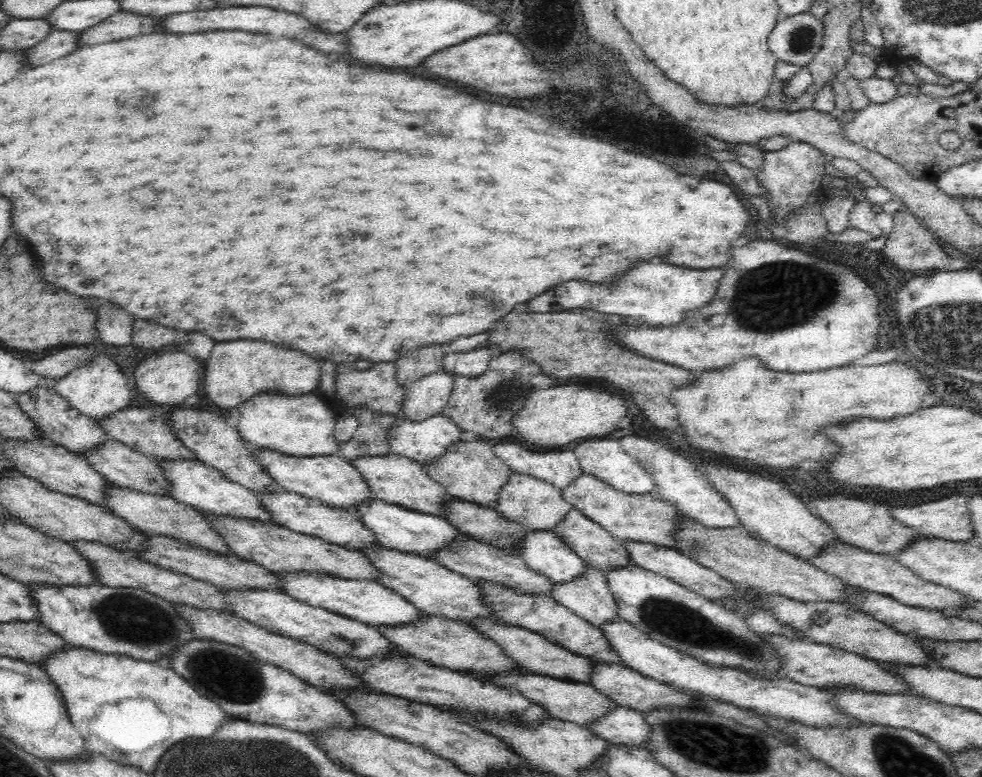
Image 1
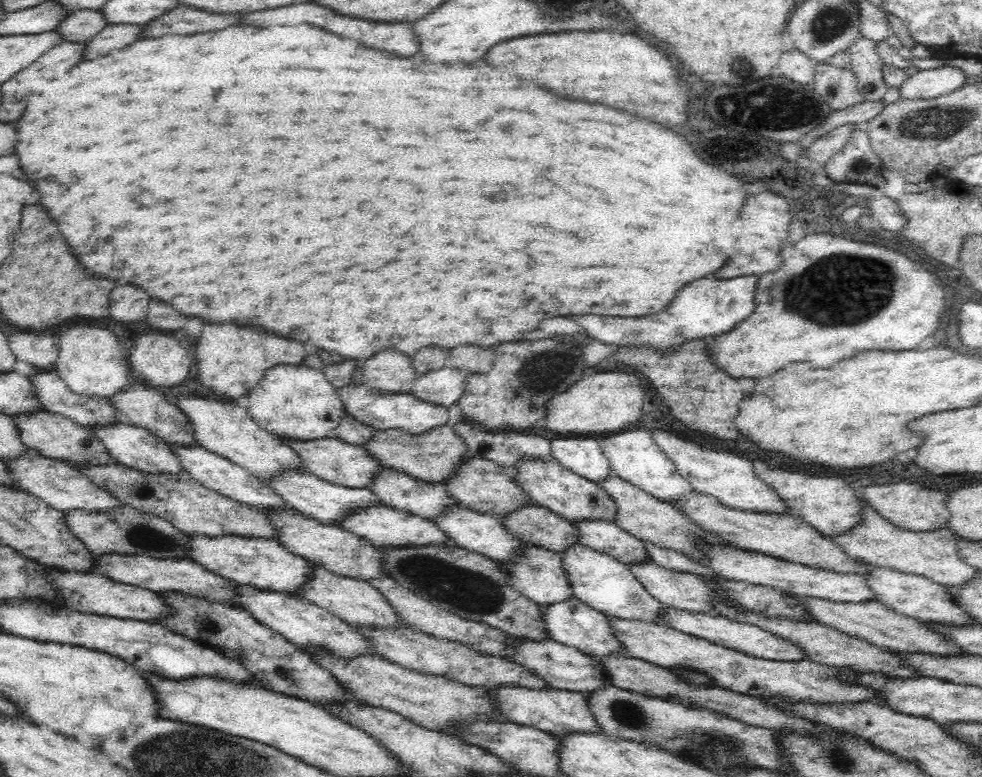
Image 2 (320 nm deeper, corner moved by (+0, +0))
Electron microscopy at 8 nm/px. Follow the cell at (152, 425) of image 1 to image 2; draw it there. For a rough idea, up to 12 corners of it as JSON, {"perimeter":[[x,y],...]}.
{"perimeter":[[52,370],[28,378],[40,408],[77,425],[120,418],[109,398],[72,392]]}

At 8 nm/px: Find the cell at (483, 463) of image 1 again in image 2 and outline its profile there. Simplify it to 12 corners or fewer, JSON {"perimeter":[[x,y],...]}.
{"perimeter":[[450,426],[376,431],[362,446],[384,467],[440,483],[466,458]]}

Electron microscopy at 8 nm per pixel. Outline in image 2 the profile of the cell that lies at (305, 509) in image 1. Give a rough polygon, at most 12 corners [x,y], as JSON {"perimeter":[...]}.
{"perimeter":[[166,445],[197,483],[260,511],[287,508],[261,479],[196,446]]}

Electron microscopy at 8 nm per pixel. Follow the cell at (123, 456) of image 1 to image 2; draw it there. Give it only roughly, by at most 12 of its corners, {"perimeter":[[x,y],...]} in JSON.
{"perimeter":[[41,409],[8,414],[22,445],[46,458],[106,464],[87,427]]}

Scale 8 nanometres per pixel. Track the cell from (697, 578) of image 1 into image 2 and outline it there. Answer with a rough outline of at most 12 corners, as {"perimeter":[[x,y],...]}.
{"perimeter":[[572,520],[578,543],[626,564],[648,561],[642,541],[608,520]]}

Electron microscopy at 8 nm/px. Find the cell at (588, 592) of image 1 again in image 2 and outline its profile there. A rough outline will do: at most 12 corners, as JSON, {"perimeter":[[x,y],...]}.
{"perimeter":[[526,545],[494,562],[544,606],[572,597],[561,553]]}

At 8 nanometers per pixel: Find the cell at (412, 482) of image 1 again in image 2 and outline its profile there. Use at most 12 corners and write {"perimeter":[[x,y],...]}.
{"perimeter":[[332,436],[276,438],[306,473],[346,488],[368,487],[381,466],[362,445]]}

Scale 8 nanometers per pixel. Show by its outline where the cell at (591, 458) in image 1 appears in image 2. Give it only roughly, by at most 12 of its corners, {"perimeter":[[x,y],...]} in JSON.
{"perimeter":[[592,438],[551,440],[552,458],[592,482],[611,473]]}

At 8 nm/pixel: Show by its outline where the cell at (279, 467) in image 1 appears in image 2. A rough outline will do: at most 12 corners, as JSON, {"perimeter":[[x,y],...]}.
{"perimeter":[[178,394],[196,444],[259,479],[298,455],[246,407]]}

